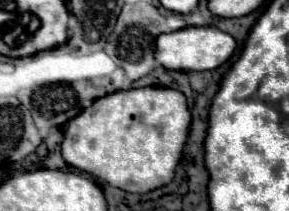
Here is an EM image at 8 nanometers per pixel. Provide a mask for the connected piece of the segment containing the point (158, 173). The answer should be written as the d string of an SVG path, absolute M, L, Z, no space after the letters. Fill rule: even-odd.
M168 87L116 91L96 99L68 123L62 157L68 165L128 193L148 193L174 179L188 127L190 111L184 93Z

